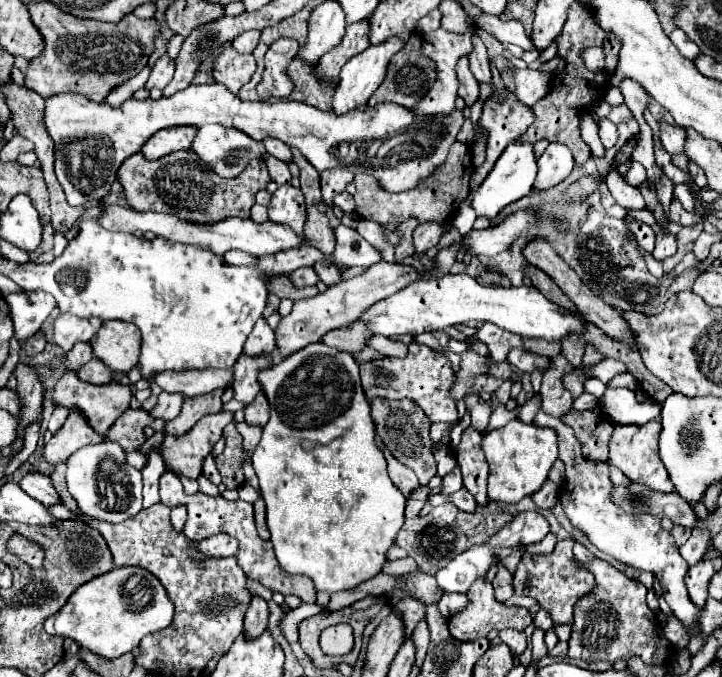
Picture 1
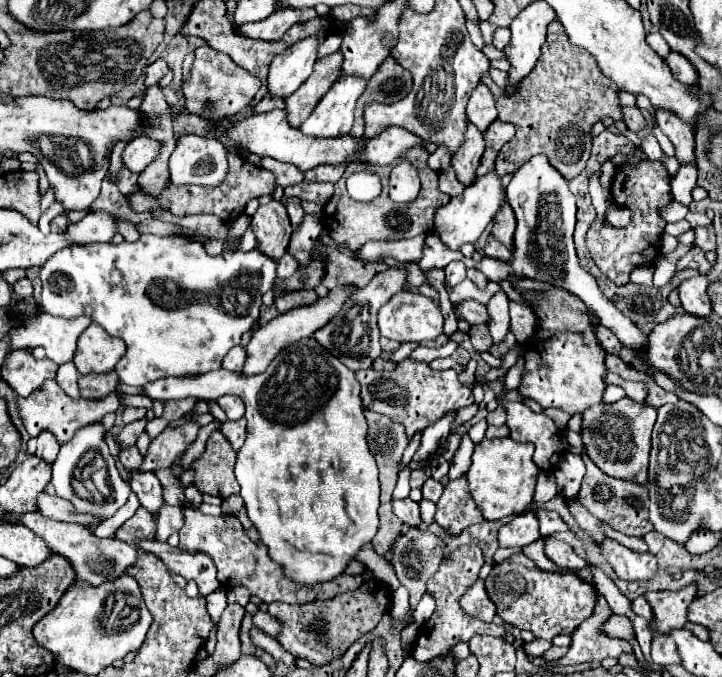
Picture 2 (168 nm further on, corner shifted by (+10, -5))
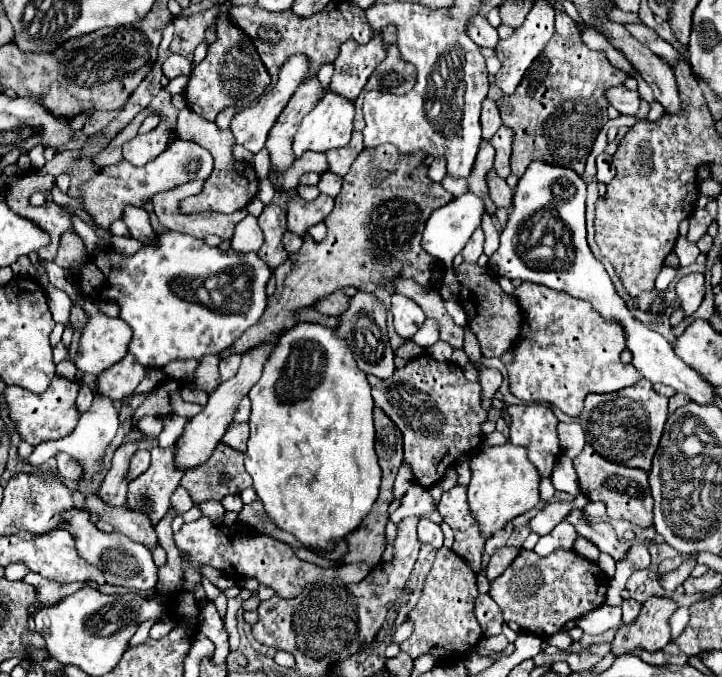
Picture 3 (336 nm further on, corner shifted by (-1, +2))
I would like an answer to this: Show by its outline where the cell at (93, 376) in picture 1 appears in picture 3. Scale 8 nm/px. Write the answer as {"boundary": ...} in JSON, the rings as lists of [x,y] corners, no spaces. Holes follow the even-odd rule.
{"boundary":[[[128,353],[122,361],[112,365],[112,369],[106,369],[98,377],[98,389],[112,397],[114,401],[122,401],[134,393],[138,383],[144,379],[146,369]]]}

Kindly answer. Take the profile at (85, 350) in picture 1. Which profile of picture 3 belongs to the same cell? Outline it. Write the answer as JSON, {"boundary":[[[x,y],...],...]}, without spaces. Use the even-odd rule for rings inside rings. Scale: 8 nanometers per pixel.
{"boundary":[[[80,385],[80,393],[76,399],[76,407],[80,409],[80,413],[86,413],[92,405],[92,389],[88,385]]]}

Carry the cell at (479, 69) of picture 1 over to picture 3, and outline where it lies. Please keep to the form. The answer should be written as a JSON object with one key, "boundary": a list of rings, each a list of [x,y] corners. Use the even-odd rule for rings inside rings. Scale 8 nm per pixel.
{"boundary":[[[486,99],[482,103],[482,117],[480,117],[480,125],[482,125],[482,139],[490,141],[490,137],[500,129],[502,121],[500,121],[500,111],[496,109],[496,103],[492,99]]]}

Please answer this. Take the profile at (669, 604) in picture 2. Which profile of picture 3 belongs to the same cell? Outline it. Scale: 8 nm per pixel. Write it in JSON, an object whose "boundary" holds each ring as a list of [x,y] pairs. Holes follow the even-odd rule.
{"boundary":[[[652,597],[644,603],[638,617],[630,625],[622,625],[610,643],[610,653],[624,655],[634,649],[658,651],[670,643],[668,617],[676,611],[676,603],[662,597]]]}

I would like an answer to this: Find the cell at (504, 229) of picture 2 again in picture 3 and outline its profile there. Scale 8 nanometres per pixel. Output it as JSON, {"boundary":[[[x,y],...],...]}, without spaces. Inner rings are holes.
{"boundary":[[[494,169],[488,171],[486,181],[488,181],[490,197],[492,197],[492,201],[496,203],[496,207],[508,207],[508,209],[510,209],[510,207],[512,207],[512,189],[506,185],[506,181],[500,179]]]}

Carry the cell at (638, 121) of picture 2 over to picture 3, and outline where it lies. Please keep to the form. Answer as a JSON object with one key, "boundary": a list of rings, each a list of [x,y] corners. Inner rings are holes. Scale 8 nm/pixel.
{"boundary":[[[610,87],[606,91],[606,99],[612,107],[616,107],[622,115],[636,115],[640,97],[638,91],[630,91],[626,87]]]}

